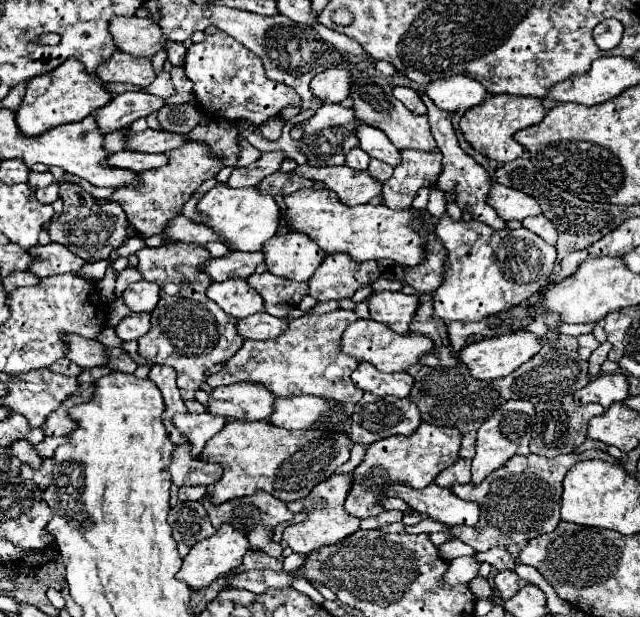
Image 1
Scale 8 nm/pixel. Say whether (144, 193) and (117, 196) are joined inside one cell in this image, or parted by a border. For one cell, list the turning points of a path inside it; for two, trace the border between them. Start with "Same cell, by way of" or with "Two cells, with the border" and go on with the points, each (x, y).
Same cell, by way of (131, 198)

